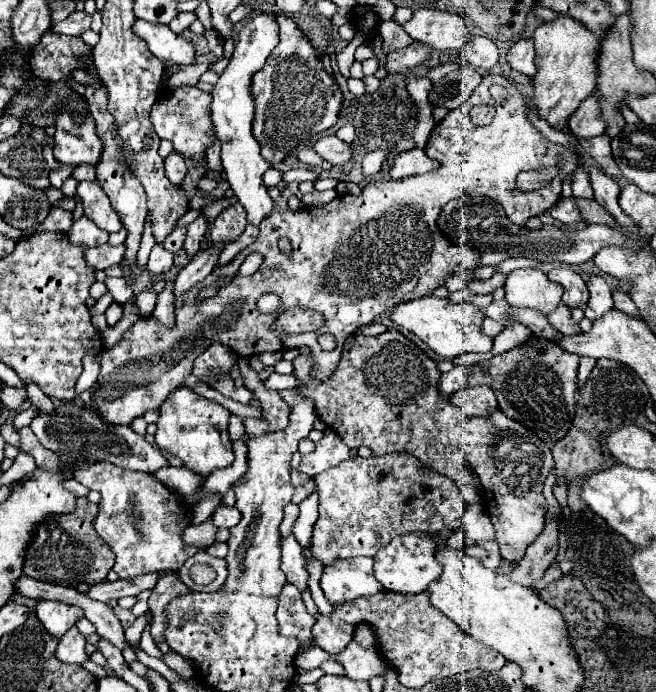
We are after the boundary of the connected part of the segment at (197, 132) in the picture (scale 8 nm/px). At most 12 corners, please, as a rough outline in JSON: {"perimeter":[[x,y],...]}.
{"perimeter":[[176,87],[150,121],[174,153],[206,163],[214,143],[212,95]]}

